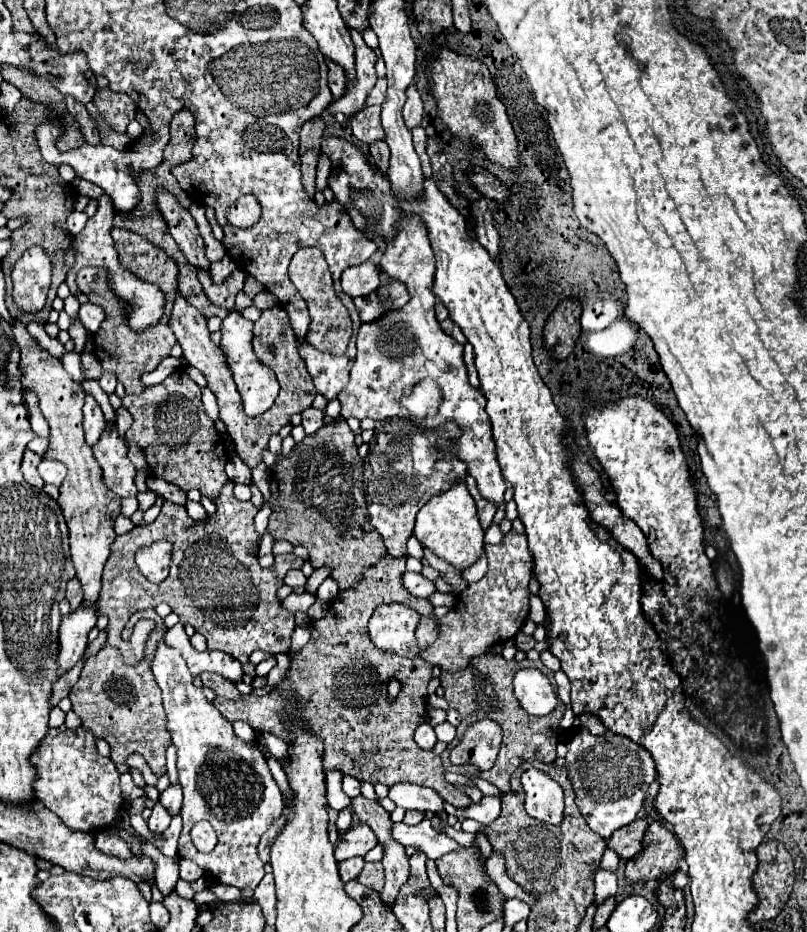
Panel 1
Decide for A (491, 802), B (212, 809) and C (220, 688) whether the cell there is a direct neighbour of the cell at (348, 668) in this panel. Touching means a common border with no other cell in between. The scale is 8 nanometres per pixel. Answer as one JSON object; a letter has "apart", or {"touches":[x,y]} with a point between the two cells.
{"A":{"touches":[457,807]},"B":{"touches":[221,713]},"C":{"touches":[227,697]}}

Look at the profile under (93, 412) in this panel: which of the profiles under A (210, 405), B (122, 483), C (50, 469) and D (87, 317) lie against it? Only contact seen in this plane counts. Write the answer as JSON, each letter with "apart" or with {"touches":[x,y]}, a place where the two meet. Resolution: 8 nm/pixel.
{"A":"apart","B":{"touches":[99,439]},"C":"apart","D":"apart"}

